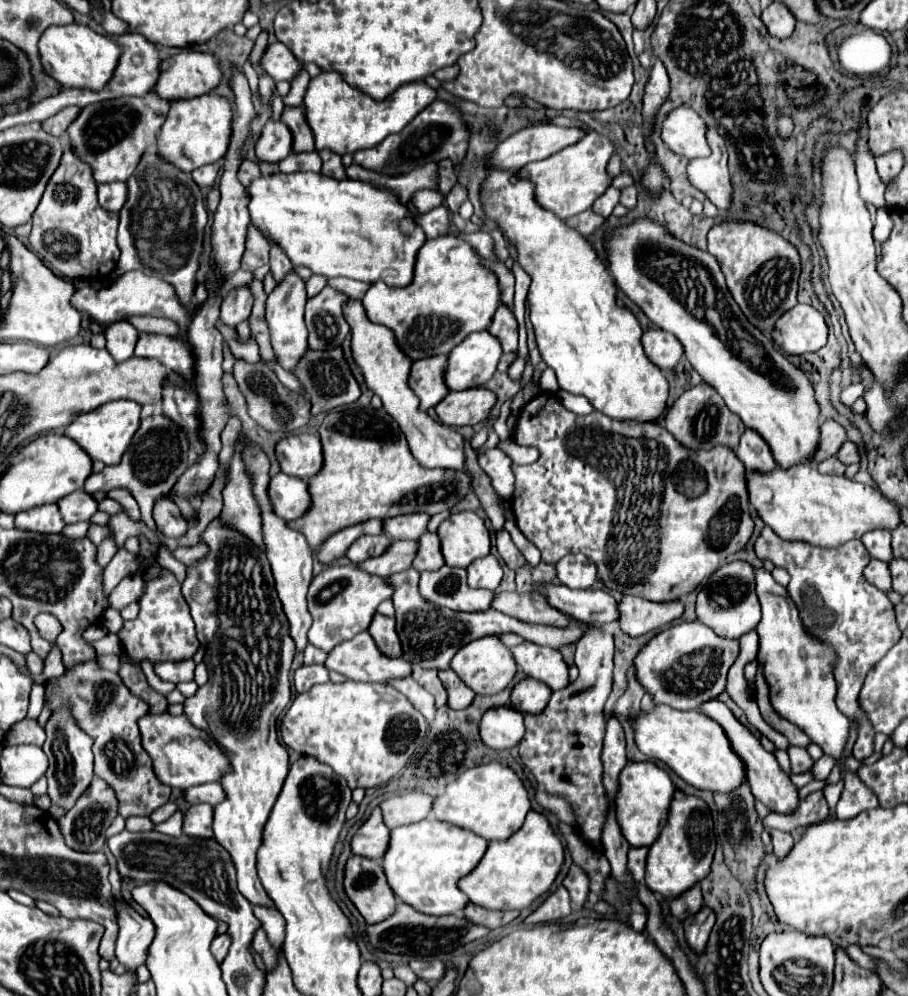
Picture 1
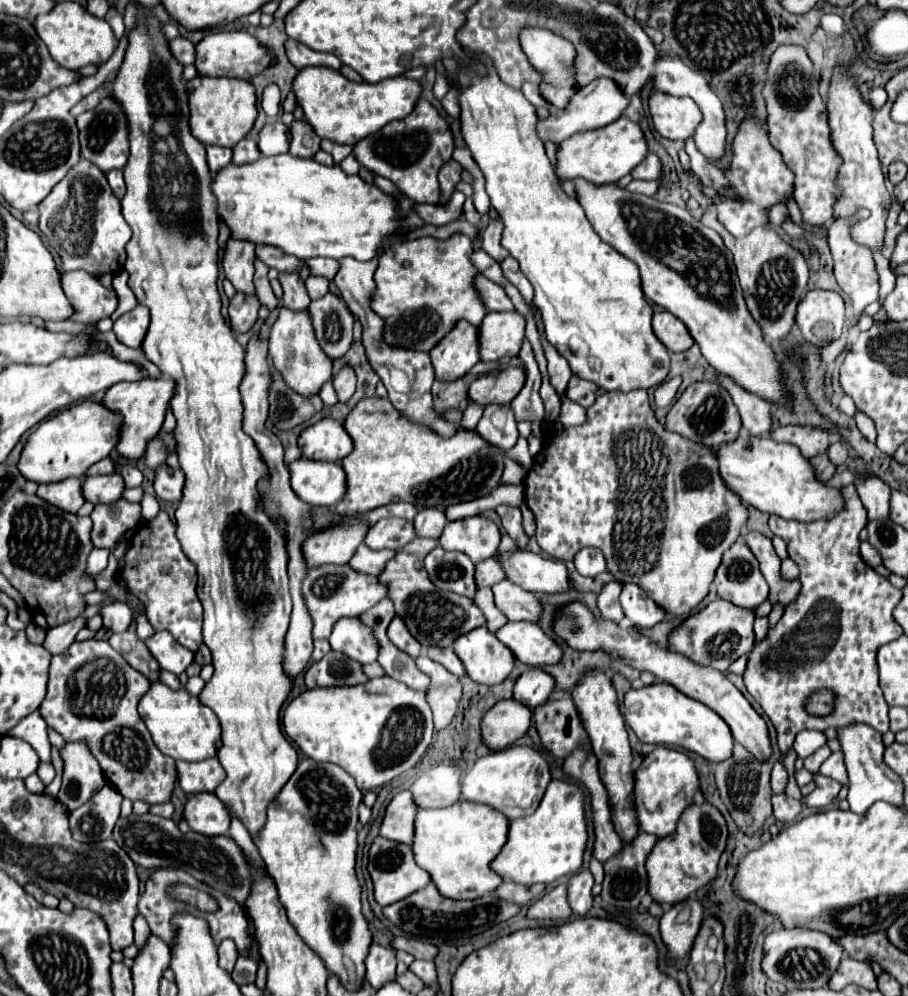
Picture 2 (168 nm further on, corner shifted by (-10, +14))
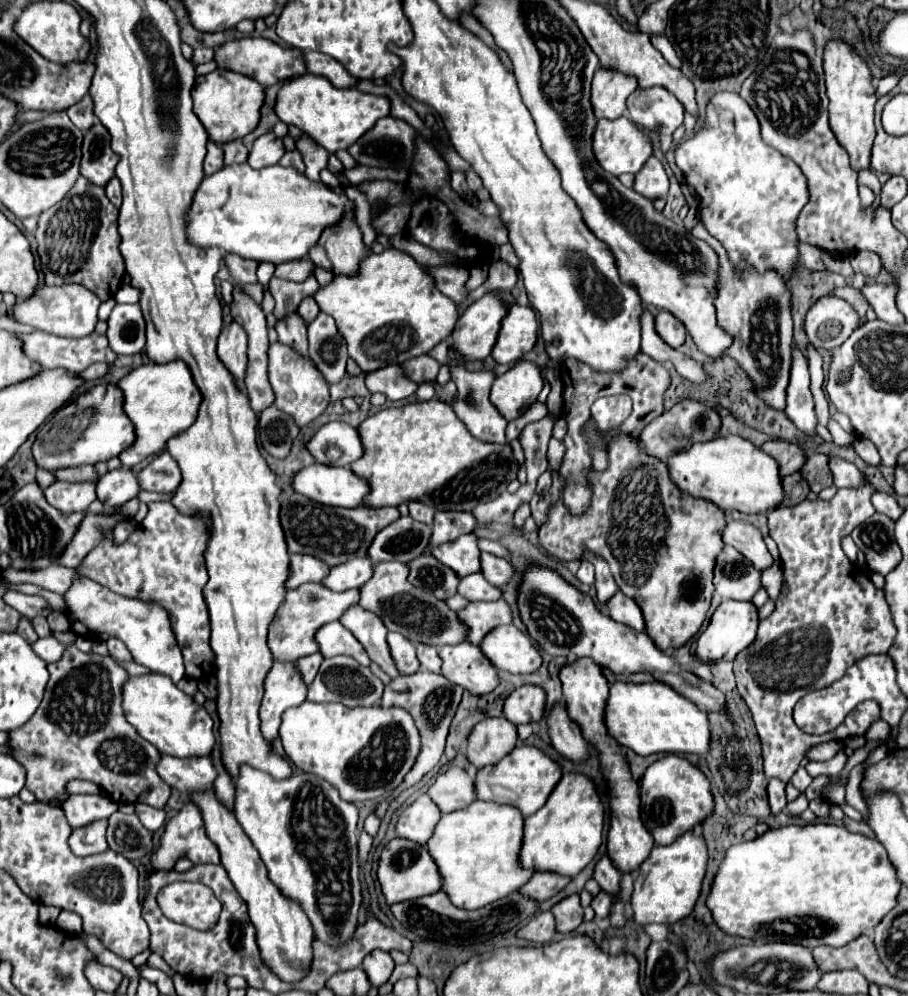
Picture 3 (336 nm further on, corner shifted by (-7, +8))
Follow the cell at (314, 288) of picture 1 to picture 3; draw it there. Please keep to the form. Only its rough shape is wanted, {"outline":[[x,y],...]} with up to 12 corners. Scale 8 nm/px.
{"outline":[[313,296],[301,300],[297,312],[305,322],[319,314]]}

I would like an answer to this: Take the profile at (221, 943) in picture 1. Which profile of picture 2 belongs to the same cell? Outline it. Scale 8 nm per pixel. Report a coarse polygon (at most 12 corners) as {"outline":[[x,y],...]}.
{"outline":[[232,942],[218,948],[220,968],[232,972],[238,958]]}

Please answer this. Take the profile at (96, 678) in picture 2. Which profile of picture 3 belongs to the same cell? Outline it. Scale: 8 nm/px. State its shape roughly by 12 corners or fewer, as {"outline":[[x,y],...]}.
{"outline":[[75,646],[9,732],[39,802],[65,782],[163,808],[171,788],[125,720],[127,674]]}

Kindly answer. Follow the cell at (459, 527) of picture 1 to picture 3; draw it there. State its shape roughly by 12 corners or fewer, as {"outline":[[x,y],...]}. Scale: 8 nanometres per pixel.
{"outline":[[473,532],[435,546],[433,556],[465,578],[481,570]]}

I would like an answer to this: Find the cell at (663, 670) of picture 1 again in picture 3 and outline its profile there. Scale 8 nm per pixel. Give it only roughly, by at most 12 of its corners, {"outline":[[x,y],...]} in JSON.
{"outline":[[727,600],[691,646],[699,662],[735,660],[757,634],[753,602]]}

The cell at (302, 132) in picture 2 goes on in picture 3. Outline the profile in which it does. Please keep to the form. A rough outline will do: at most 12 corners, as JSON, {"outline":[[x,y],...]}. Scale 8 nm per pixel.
{"outline":[[295,148],[287,152],[279,164],[295,166],[299,172],[305,170],[301,152]]}

